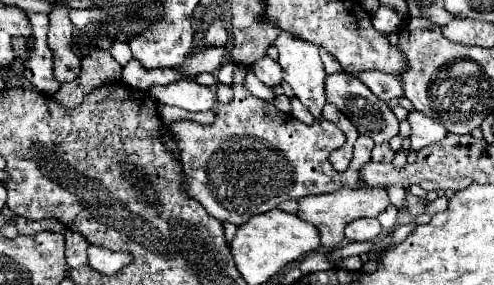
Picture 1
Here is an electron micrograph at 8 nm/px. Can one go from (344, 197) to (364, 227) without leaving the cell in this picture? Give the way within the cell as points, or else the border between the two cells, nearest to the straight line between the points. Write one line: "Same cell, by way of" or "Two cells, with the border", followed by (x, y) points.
Two cells, with the border (345, 242), (345, 228), (351, 222), (353, 222), (353, 220), (358, 220), (359, 218), (377, 219)

